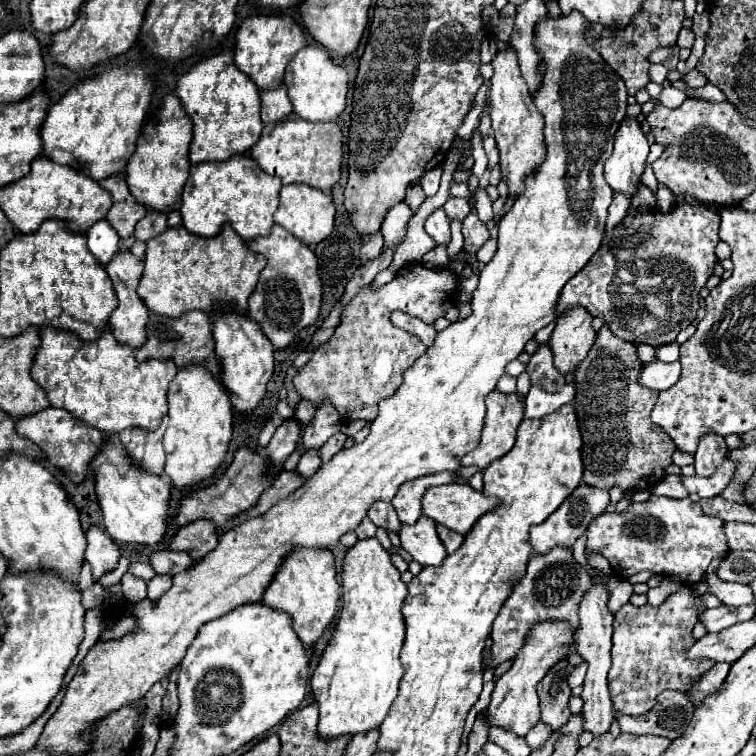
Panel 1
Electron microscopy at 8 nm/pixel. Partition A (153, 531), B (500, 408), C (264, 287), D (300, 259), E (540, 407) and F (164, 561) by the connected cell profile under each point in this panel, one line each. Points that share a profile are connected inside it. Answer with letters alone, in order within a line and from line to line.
A
B
C D
E
F

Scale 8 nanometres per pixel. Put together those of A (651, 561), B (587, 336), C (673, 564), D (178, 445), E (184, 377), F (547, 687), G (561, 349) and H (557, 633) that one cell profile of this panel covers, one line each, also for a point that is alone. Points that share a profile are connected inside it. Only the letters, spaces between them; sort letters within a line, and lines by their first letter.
A C
B G
D E
F
H

